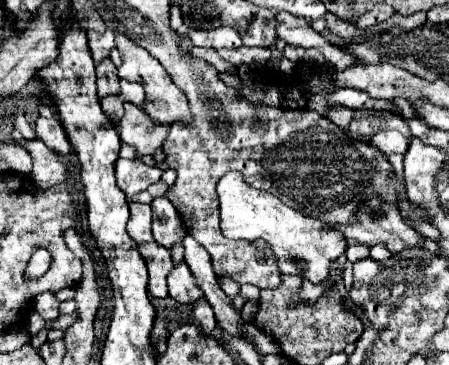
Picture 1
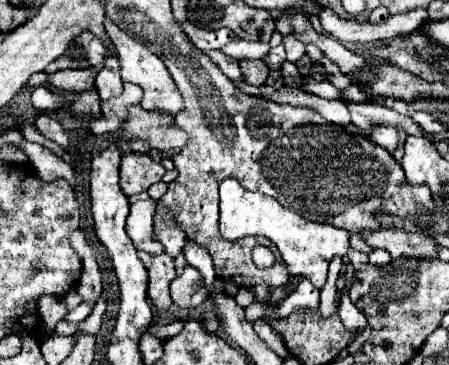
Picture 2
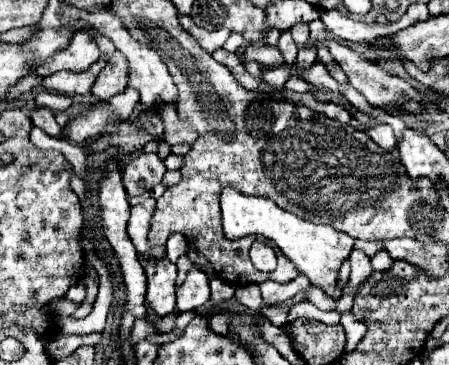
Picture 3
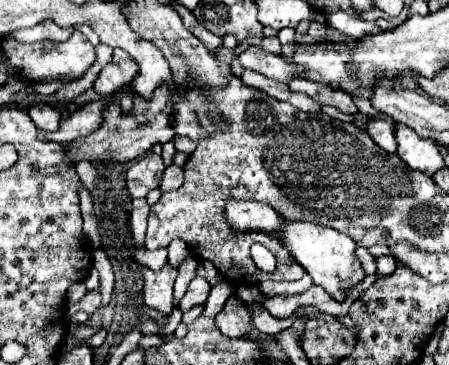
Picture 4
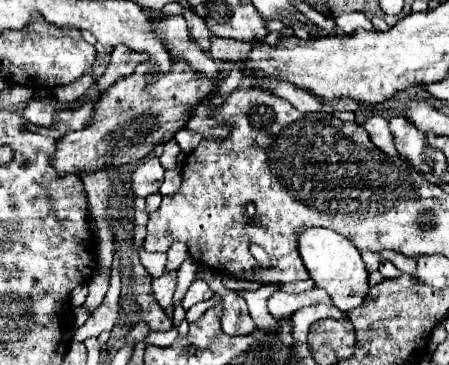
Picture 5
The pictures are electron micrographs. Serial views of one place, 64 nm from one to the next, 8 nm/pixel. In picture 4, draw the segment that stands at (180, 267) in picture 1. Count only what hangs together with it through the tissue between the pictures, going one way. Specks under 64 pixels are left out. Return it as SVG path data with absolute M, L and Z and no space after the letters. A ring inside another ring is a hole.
M194 276L192 282L188 284L188 290L186 290L186 294L182 296L178 308L180 308L182 312L186 312L186 310L190 310L192 306L202 306L202 304L206 302L206 298L208 298L208 292L210 292L208 280L202 278L202 276Z

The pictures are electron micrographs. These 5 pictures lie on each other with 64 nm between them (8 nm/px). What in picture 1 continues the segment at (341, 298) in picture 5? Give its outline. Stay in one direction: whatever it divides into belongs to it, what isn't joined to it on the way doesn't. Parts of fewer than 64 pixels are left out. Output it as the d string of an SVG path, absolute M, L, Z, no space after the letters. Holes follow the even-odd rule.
M226 172L218 182L220 228L232 240L264 240L272 246L282 274L298 274L318 284L326 280L330 264L346 250L342 234L326 230L320 220L300 214L266 190L252 188L240 172Z

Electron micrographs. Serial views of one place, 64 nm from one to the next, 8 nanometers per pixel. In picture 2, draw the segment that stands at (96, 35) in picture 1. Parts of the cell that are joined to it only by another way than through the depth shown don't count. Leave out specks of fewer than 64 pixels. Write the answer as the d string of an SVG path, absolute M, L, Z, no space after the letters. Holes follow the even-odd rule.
M82 32L76 40L82 44L82 48L84 48L84 52L86 52L86 60L88 60L86 64L88 64L88 66L102 64L104 56L106 56L106 52L108 52L108 46L106 46L98 36L94 36L92 32Z

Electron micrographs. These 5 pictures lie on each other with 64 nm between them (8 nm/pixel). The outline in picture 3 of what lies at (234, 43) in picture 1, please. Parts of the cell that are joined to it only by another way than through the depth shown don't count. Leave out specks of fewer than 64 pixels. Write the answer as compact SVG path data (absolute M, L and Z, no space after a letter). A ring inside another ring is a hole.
M182 16L182 18L180 18L180 24L182 24L182 28L184 28L190 36L194 36L196 42L198 42L206 52L210 52L210 54L212 54L214 50L222 48L224 42L226 42L228 36L230 36L230 32L228 32L226 28L220 28L220 30L214 30L214 32L204 30L204 28L196 26L196 24L190 20L190 16Z

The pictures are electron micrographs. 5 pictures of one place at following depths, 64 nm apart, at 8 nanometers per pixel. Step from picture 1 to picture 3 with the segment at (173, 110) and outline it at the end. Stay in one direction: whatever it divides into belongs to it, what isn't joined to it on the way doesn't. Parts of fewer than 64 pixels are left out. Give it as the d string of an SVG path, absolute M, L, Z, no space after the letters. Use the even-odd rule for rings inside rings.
M62 8L64 12L60 12L62 20L68 22L68 20L76 20L76 18L82 18L86 22L90 22L92 26L96 26L104 36L108 36L116 50L120 50L126 60L128 60L128 86L132 84L136 90L140 90L140 100L144 106L156 106L156 104L172 104L176 106L178 102L178 92L176 92L176 86L172 82L172 76L168 74L168 68L164 64L164 60L158 56L156 50L140 44L138 40L134 40L128 30L122 26L120 18L116 18L114 14L110 14L110 10L104 10L104 12L78 12L76 8Z

